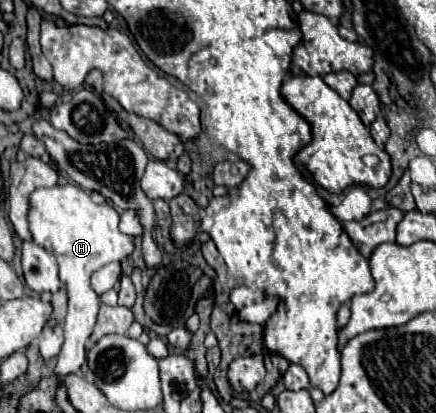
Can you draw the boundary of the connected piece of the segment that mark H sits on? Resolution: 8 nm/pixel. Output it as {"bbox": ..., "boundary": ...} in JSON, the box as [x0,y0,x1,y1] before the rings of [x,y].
{"bbox":[28,184,134,374],"boundary":[[[62,184],[52,188],[38,188],[30,196],[28,222],[32,232],[32,242],[42,246],[46,252],[54,254],[60,280],[68,292],[68,312],[64,320],[64,344],[58,354],[56,374],[72,374],[86,362],[86,340],[96,324],[100,298],[90,292],[90,276],[108,262],[124,262],[134,248],[134,240],[118,230],[118,212],[110,204],[94,204],[90,194],[80,186]]]}

